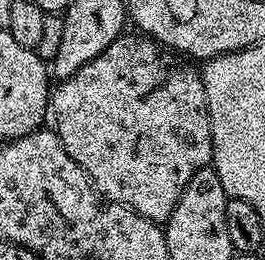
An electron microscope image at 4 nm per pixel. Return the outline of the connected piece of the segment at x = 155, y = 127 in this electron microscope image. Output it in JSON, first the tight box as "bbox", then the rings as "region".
{"bbox":[53,32,211,223],"region":[[[124,32],[120,34],[101,56],[89,60],[85,68],[81,68],[73,76],[62,79],[53,90],[53,129],[59,135],[61,144],[69,156],[84,170],[90,178],[92,186],[107,202],[116,202],[129,207],[133,212],[145,216],[150,222],[166,223],[167,218],[173,212],[173,208],[179,202],[179,197],[185,192],[189,180],[200,170],[202,166],[211,162],[211,121],[207,115],[207,97],[203,87],[203,76],[198,69],[194,70],[190,61],[184,60],[176,51],[168,50],[159,45],[154,38],[148,38],[138,32]]]}

